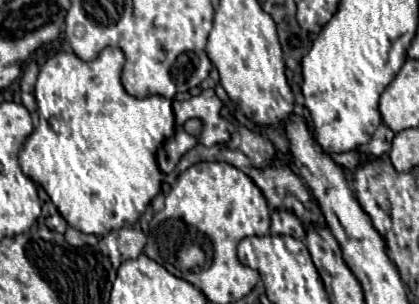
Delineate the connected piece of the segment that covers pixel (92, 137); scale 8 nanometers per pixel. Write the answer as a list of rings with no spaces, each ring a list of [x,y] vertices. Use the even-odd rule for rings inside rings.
[[[104,48],[92,62],[82,62],[70,52],[58,52],[48,58],[40,68],[34,88],[40,124],[18,156],[22,172],[46,190],[68,226],[84,234],[106,236],[112,230],[136,224],[150,200],[160,192],[165,179],[158,168],[156,152],[166,138],[174,134],[172,102],[162,96],[148,96],[142,100],[130,96],[120,82],[122,66],[124,54],[120,48]]]

